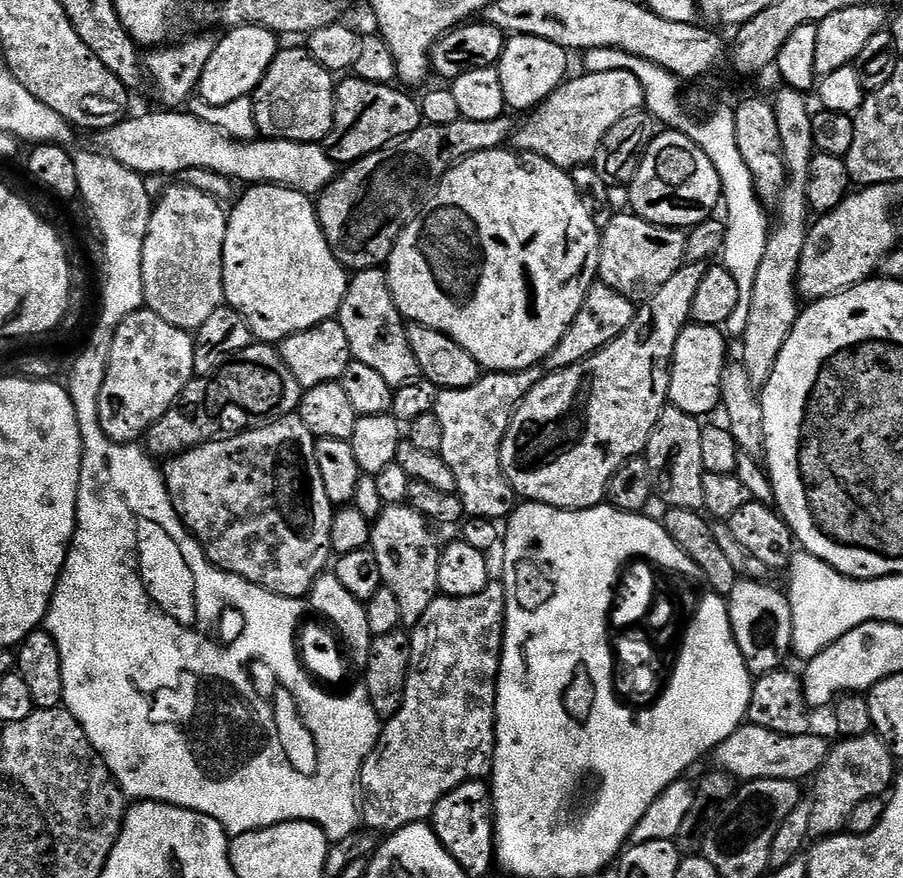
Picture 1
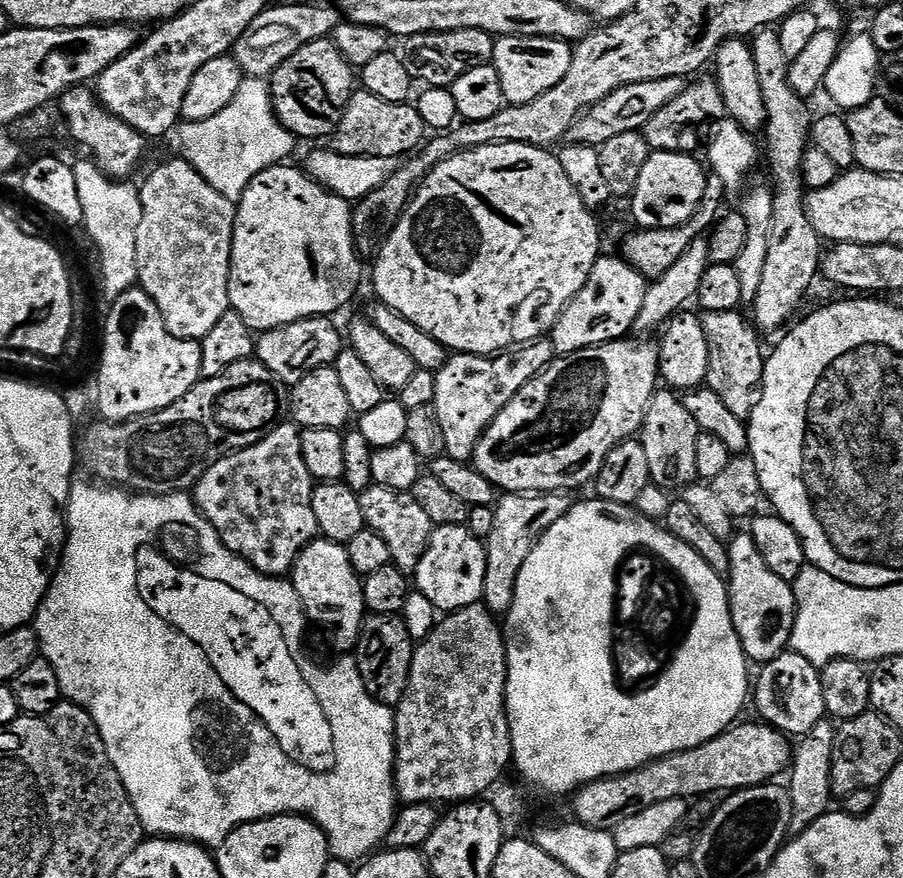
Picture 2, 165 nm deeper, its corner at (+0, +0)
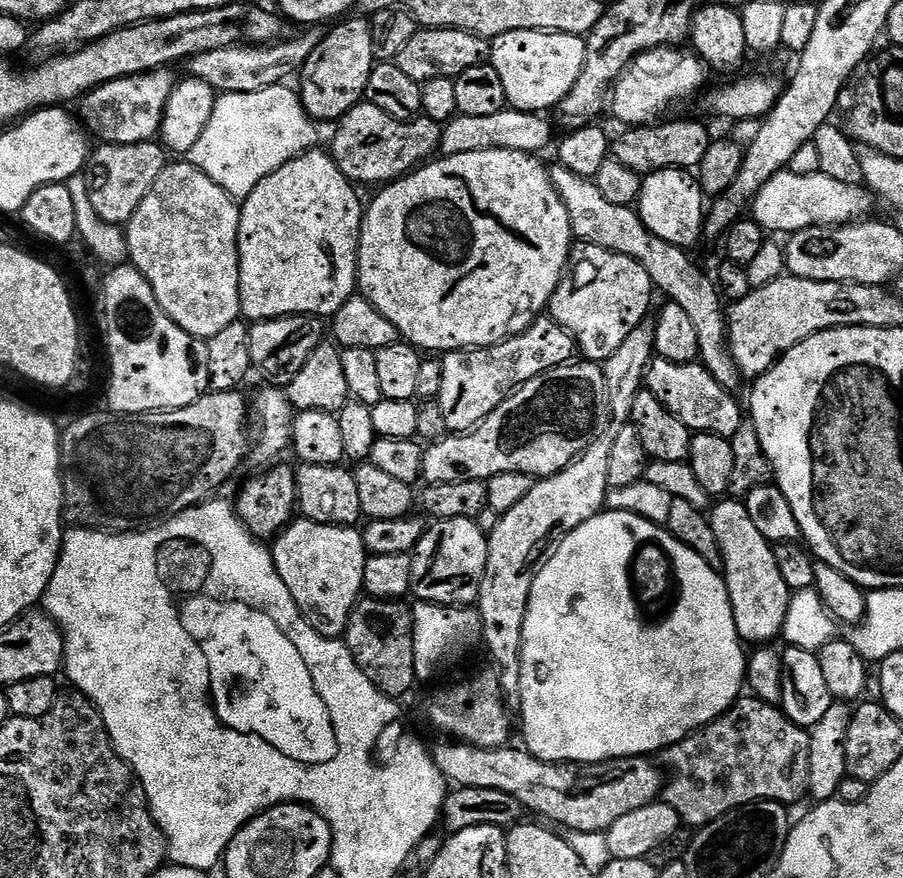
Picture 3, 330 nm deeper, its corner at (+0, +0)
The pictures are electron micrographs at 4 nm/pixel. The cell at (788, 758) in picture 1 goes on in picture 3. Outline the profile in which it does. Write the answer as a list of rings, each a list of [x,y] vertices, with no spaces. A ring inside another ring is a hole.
[[[440,742],[437,748],[431,749],[432,760],[438,766],[438,770],[444,776],[445,781],[449,785],[458,788],[477,788],[478,790],[502,790],[502,794],[510,794],[510,798],[518,798],[518,802],[529,812],[533,812],[533,817],[539,818],[541,821],[547,822],[549,825],[555,826],[557,829],[569,828],[570,830],[586,830],[587,832],[607,833],[610,826],[614,826],[614,822],[618,822],[618,818],[623,818],[626,814],[631,814],[633,810],[642,810],[642,806],[657,803],[658,797],[661,795],[662,789],[666,783],[665,777],[662,775],[661,769],[655,763],[651,764],[651,759],[642,756],[624,756],[620,760],[603,760],[597,764],[551,764],[545,760],[539,760],[537,756],[532,755],[527,747],[512,748],[513,746],[505,746],[503,748],[479,748],[473,744],[462,744],[459,742]]]

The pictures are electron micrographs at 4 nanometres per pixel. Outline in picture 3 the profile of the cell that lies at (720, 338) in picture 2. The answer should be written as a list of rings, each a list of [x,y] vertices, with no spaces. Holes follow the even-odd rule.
[[[559,166],[551,169],[552,185],[562,198],[566,210],[570,214],[572,235],[577,241],[594,246],[602,246],[611,252],[622,254],[626,258],[634,258],[638,266],[650,274],[653,289],[657,293],[665,292],[671,303],[682,306],[682,311],[694,322],[694,330],[698,330],[698,346],[700,347],[699,363],[729,390],[736,390],[742,383],[740,369],[737,368],[732,351],[728,349],[728,325],[726,308],[718,291],[718,284],[712,280],[691,260],[685,249],[674,246],[670,242],[662,242],[658,234],[654,234],[642,222],[639,211],[635,207],[614,206],[598,190],[592,180],[574,174],[574,170],[566,170]]]

